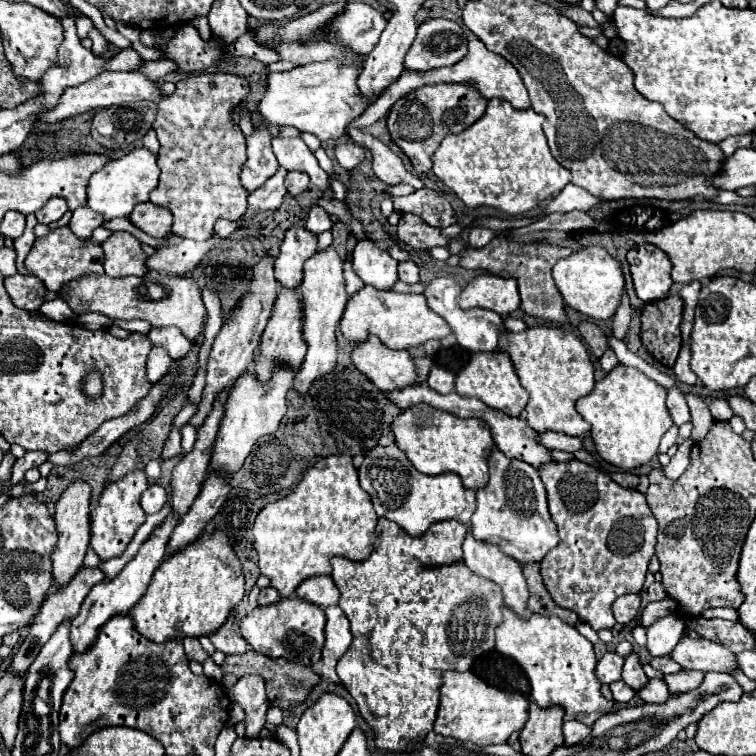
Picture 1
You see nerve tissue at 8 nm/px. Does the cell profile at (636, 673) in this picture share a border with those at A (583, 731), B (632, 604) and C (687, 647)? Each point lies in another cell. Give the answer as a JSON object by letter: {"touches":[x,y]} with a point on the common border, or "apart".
{"A":"apart","B":"apart","C":"apart"}

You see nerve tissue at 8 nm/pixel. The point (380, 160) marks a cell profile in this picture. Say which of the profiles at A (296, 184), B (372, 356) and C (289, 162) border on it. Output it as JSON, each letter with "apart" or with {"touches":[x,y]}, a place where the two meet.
{"A":"apart","B":"apart","C":"apart"}

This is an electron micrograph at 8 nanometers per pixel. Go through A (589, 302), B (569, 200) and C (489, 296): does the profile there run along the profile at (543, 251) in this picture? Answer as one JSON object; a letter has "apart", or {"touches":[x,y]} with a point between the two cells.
{"A":{"touches":[555,282]},"B":"apart","C":{"touches":[509,277]}}

